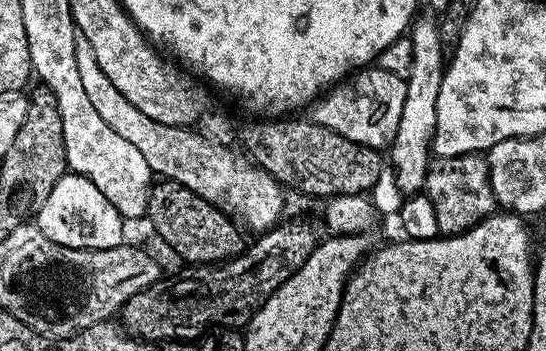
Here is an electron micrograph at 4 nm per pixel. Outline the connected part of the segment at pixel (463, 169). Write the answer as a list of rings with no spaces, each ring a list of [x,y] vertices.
[[[482,153],[457,155],[447,159],[435,158],[431,162],[430,172],[426,178],[424,194],[430,198],[436,209],[438,230],[443,236],[464,233],[496,211],[487,156]]]

